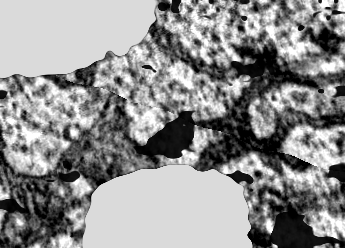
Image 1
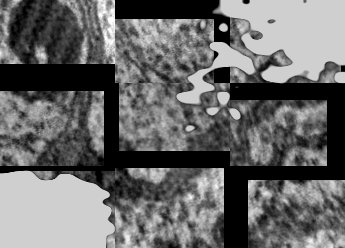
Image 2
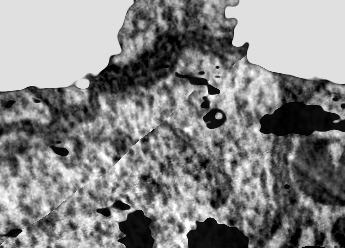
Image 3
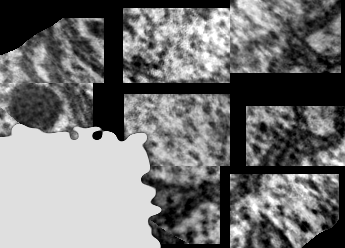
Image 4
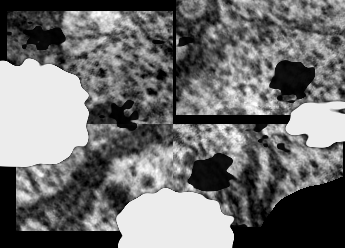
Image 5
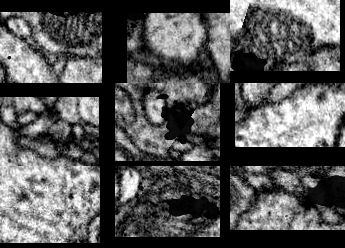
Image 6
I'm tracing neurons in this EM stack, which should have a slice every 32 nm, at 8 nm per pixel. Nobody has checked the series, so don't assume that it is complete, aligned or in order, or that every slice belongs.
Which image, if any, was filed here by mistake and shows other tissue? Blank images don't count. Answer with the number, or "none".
6

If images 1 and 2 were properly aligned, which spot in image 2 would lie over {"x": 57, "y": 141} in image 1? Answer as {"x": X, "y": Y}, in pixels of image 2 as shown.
{"x": 26, "y": 154}

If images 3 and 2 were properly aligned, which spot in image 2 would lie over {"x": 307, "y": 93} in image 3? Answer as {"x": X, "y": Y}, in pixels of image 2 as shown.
{"x": 61, "y": 136}

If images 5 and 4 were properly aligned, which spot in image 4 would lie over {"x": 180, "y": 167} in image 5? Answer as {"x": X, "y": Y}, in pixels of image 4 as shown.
{"x": 149, "y": 56}

